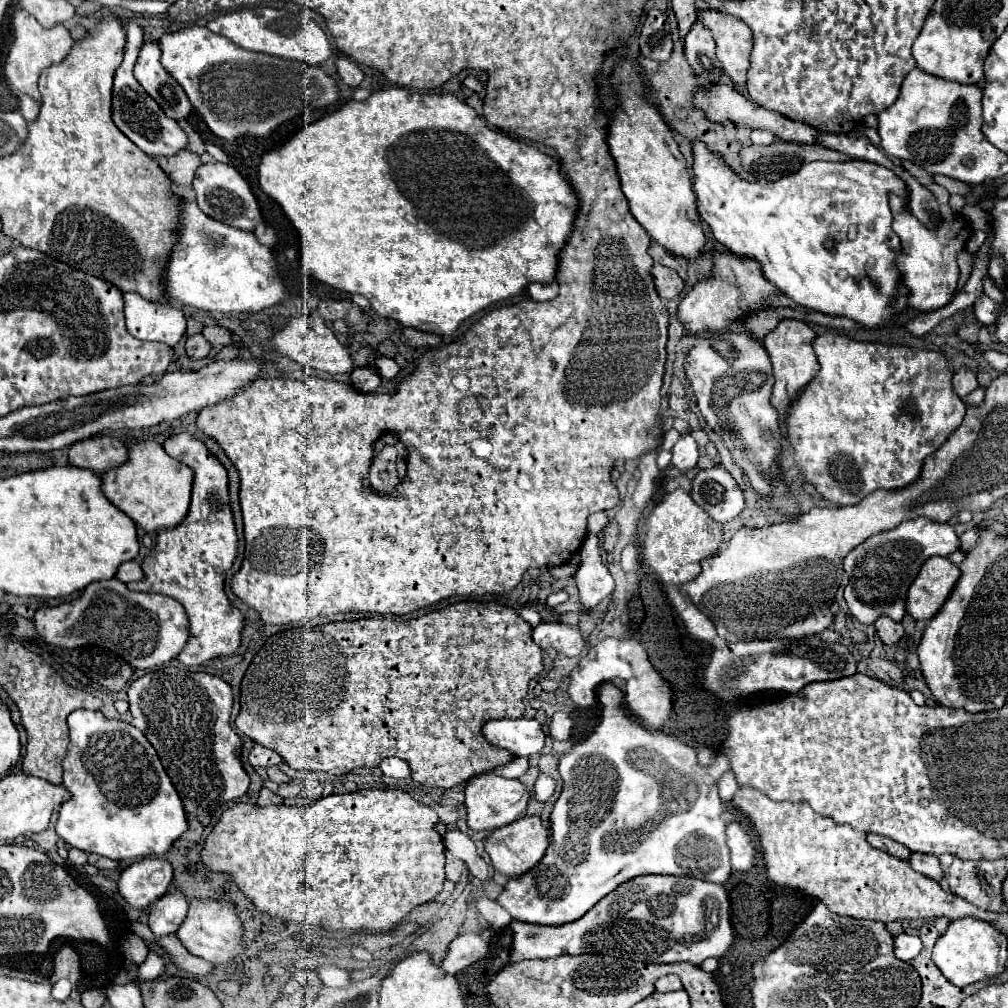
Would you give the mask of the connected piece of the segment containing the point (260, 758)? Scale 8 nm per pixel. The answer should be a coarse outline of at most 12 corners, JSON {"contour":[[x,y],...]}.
{"contour":[[255,744],[249,762],[253,768],[277,766],[283,758]]}

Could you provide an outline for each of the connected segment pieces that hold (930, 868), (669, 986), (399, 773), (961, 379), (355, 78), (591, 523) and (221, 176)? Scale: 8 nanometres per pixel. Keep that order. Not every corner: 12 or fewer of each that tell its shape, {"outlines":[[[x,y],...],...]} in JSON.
{"outlines":[[[911,852],[913,870],[937,882],[943,878],[933,854]],[[673,974],[659,978],[657,992],[683,988],[681,978]],[[395,756],[381,760],[379,768],[391,778],[409,778],[409,764]],[[961,368],[953,376],[953,392],[965,398],[979,386],[977,374]],[[349,58],[337,60],[337,70],[347,86],[357,88],[363,70]],[[605,512],[591,514],[588,533],[600,533],[609,518]],[[201,164],[193,190],[211,218],[253,232],[263,220],[243,176]]]}

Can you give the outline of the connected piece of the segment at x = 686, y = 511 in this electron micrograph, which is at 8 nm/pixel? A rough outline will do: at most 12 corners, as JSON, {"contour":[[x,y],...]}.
{"contour":[[689,492],[647,518],[643,554],[673,586],[693,580],[723,526]]}

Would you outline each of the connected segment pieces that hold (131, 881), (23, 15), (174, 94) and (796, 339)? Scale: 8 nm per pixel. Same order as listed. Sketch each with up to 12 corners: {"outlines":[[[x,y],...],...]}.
{"outlines":[[[163,858],[135,860],[119,878],[133,908],[165,896],[173,868]],[[13,14],[5,76],[41,102],[37,80],[73,48],[65,26]],[[145,42],[135,78],[169,118],[185,118],[191,102],[161,66],[157,42]],[[781,320],[765,338],[775,376],[771,404],[789,400],[819,370],[813,328]]]}

